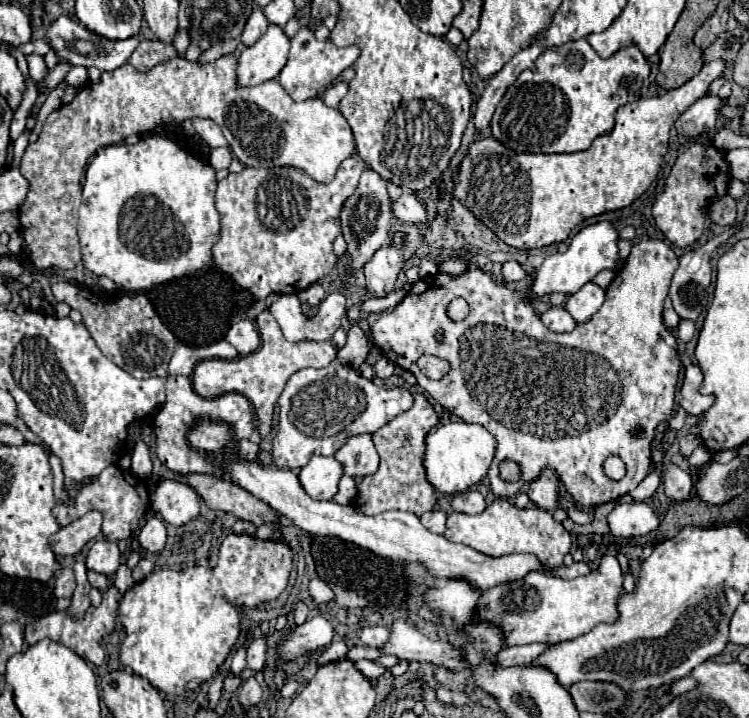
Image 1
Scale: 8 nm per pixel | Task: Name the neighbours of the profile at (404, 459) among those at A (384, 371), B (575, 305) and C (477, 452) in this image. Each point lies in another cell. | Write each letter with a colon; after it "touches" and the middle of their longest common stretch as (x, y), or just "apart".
A: apart
B: apart
C: touches (423, 459)

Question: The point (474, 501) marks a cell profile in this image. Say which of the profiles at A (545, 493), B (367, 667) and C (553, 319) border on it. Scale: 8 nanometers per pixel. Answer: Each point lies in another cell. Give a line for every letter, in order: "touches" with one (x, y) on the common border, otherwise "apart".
A: apart
B: apart
C: apart

